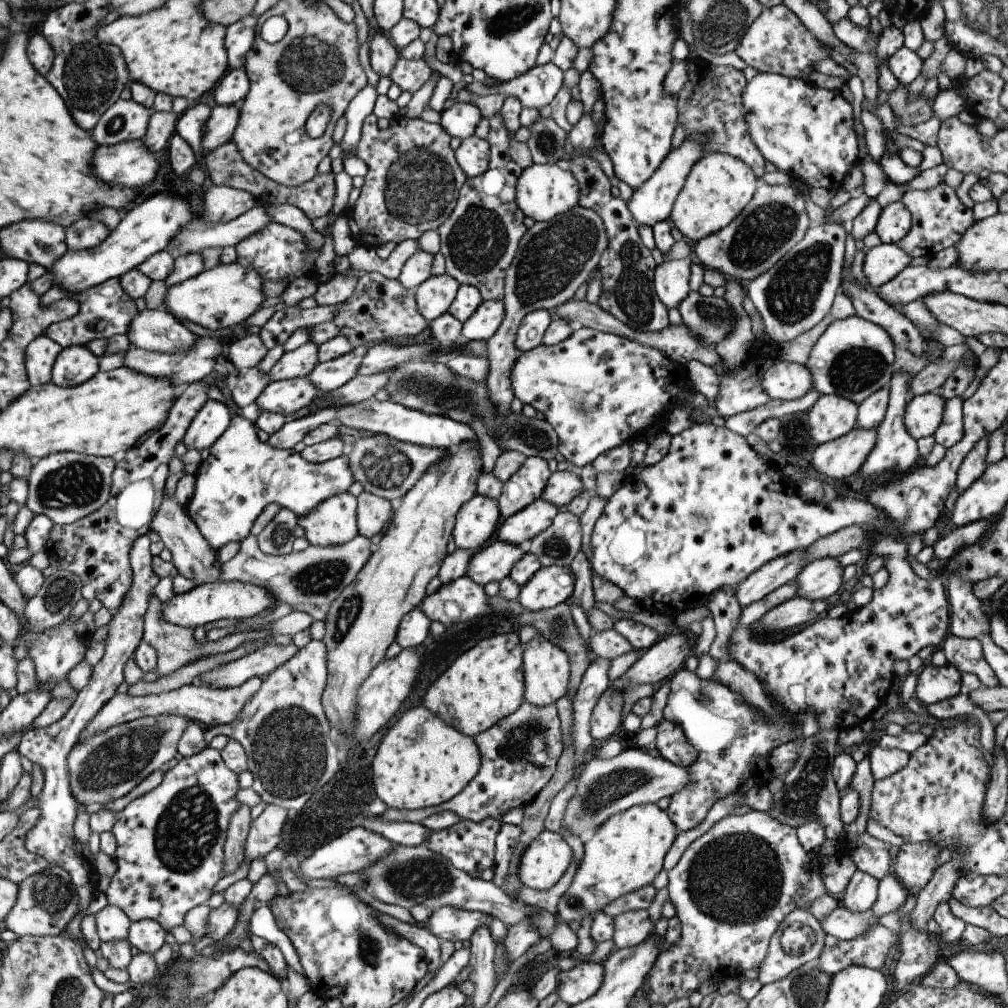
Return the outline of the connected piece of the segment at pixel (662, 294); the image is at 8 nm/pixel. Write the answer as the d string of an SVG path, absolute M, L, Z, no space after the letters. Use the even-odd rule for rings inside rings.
M692 256L680 260L662 261L654 268L653 288L657 298L666 306L673 308L690 291L687 285L689 264Z

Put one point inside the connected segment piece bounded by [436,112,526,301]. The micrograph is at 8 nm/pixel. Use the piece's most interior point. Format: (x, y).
(478, 239)

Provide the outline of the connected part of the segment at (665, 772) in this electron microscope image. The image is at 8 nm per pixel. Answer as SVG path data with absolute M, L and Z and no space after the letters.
M641 748L622 750L609 760L591 758L577 769L576 792L567 802L561 831L569 831L579 838L587 838L611 815L633 805L655 804L659 798L684 789L690 782L690 768L669 762L663 757L651 757Z

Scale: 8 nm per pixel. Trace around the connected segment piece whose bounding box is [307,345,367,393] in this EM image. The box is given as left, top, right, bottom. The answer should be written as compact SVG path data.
M361 345L333 360L324 363L318 362L307 378L321 393L334 391L356 375L366 350L367 346Z

